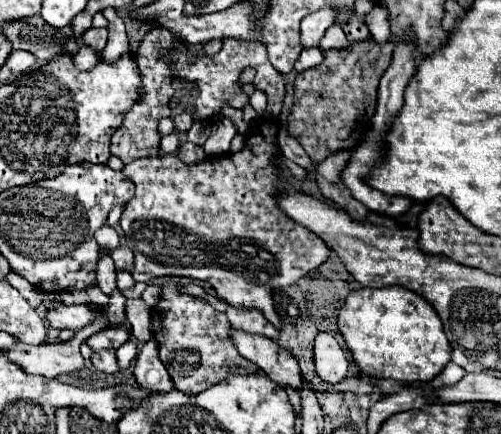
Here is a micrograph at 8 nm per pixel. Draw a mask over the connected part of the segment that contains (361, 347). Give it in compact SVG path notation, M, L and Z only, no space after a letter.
M401 286L359 288L351 292L339 310L337 324L355 364L367 376L425 384L451 360L451 344L433 306Z

